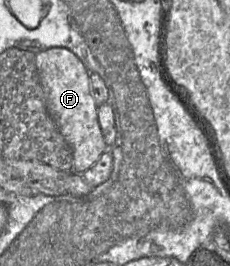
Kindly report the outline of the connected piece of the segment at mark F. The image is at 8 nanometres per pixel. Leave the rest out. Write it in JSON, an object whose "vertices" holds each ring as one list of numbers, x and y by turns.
{"vertices":[[53,47,36,53,35,64,48,112,72,148,73,163,69,172,82,174,109,149,98,122,98,105,90,93,89,71,72,51,64,47]]}

